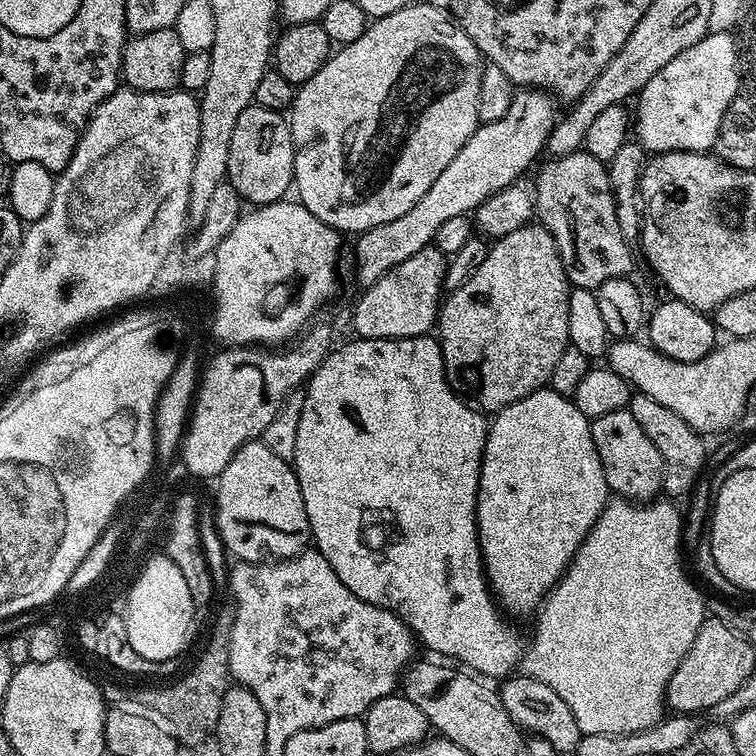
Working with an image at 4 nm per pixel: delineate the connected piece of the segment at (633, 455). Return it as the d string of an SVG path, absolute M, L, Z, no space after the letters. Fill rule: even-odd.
M627 408L602 414L602 418L592 421L592 437L602 458L602 470L606 474L609 493L633 502L652 502L661 495L664 487L664 463L654 442L642 434L642 426Z

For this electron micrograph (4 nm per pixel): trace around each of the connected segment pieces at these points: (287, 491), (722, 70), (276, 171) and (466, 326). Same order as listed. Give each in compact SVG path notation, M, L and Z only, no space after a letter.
M263 439L251 440L243 444L234 454L234 458L230 458L226 470L222 470L222 474L215 477L214 484L216 484L216 528L220 531L221 542L236 555L235 559L237 561L259 564L261 562L271 561L273 558L288 560L309 547L310 533L308 531L308 519L306 518L306 502L302 502L302 490L298 486L296 469L289 461L278 458L274 454L274 450L270 450L264 445Z
M711 32L690 50L682 50L674 62L662 66L646 86L634 108L634 136L645 153L708 152L715 149L719 127L730 102L741 91L733 33Z
M257 103L242 110L242 114L238 114L234 134L230 134L230 158L226 177L240 199L252 206L285 199L294 184L293 170L294 146L289 121L281 113L266 110Z
M529 222L522 225L518 230L499 237L489 247L486 254L486 262L482 262L482 266L478 266L478 270L474 270L474 274L470 274L470 278L466 278L466 282L462 282L462 286L458 286L458 290L448 292L443 297L438 313L438 339L440 341L440 349L442 350L442 358L444 359L444 371L452 378L456 378L458 374L463 374L464 377L469 378L472 383L476 384L476 398L480 402L480 404L478 403L479 411L485 414L501 412L506 406L510 406L514 402L534 394L549 383L554 366L558 363L558 358L561 357L562 352L566 351L569 346L568 323L566 322L569 291L568 275L564 272L564 267L560 261L560 251L554 242L554 238L539 222Z

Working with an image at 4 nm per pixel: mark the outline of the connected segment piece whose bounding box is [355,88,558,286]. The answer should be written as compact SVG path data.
M538 88L517 91L516 97L510 102L510 110L506 110L498 122L481 124L466 146L454 154L450 166L438 174L434 186L430 186L430 190L426 190L426 194L422 194L422 198L418 198L418 202L410 206L406 214L402 214L402 218L359 233L355 237L356 276L361 280L361 285L372 284L382 278L382 274L398 266L398 262L406 262L410 254L418 254L418 250L429 247L435 241L439 228L449 218L475 213L486 198L521 179L524 171L532 163L535 165L545 151L548 135L558 119L556 107L557 101Z

